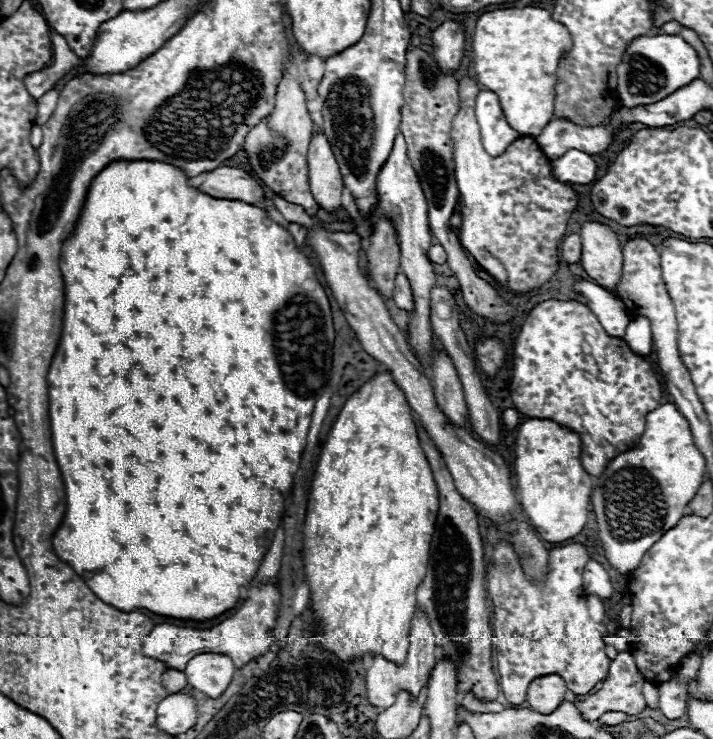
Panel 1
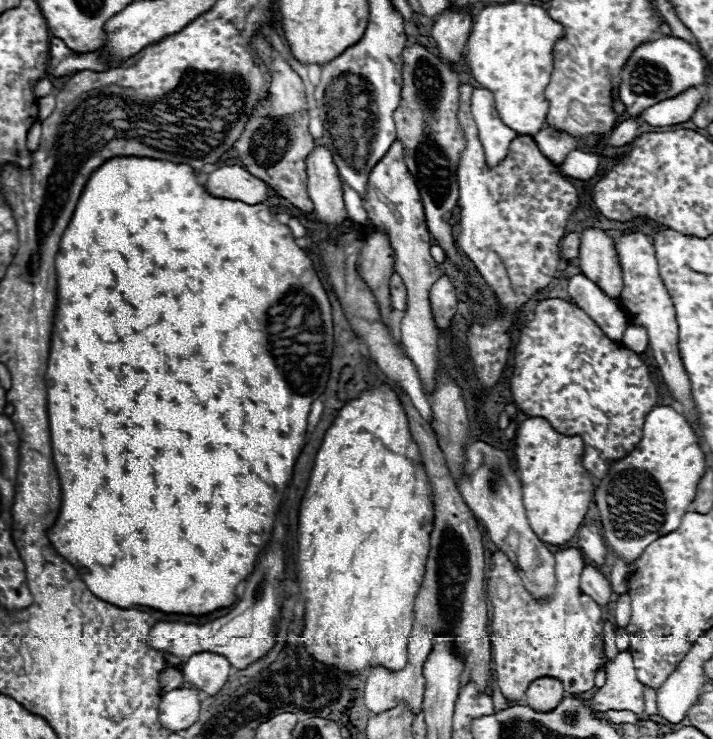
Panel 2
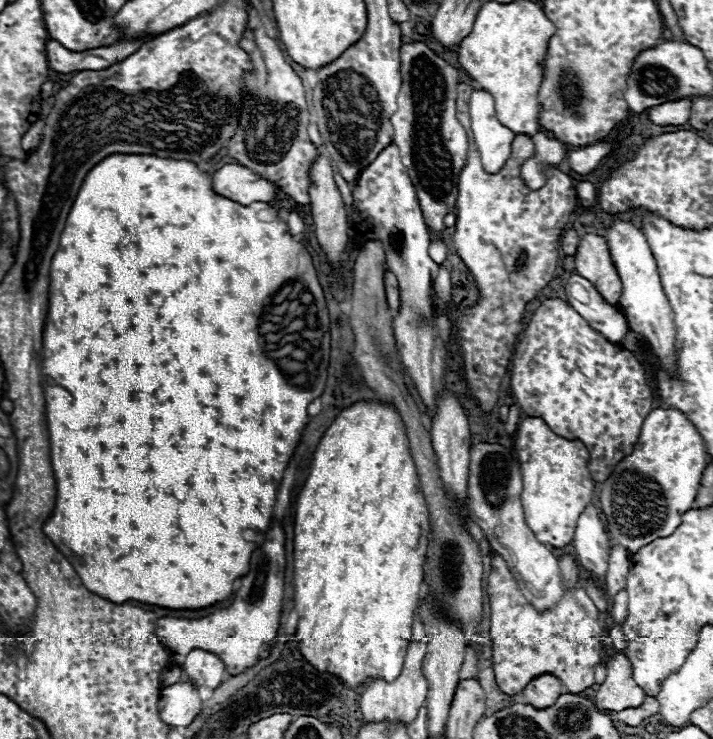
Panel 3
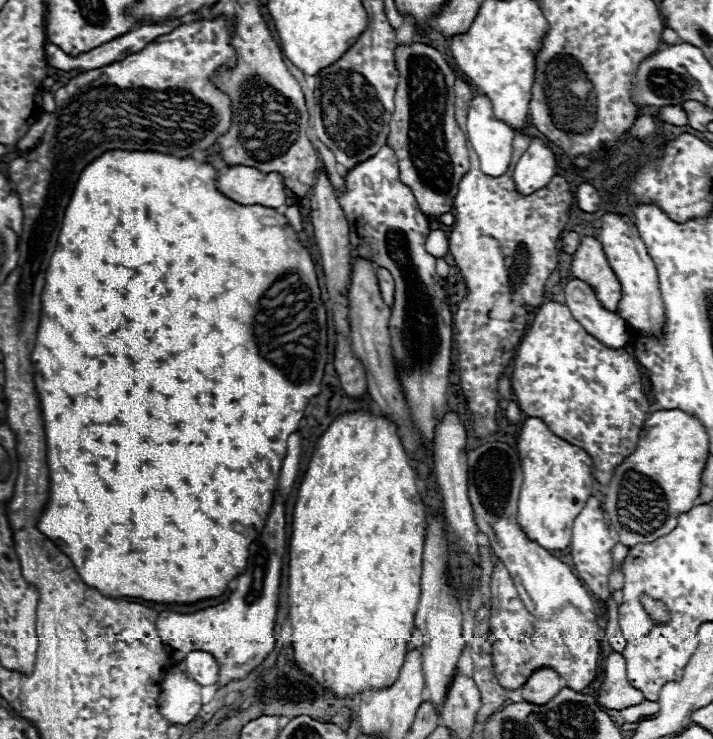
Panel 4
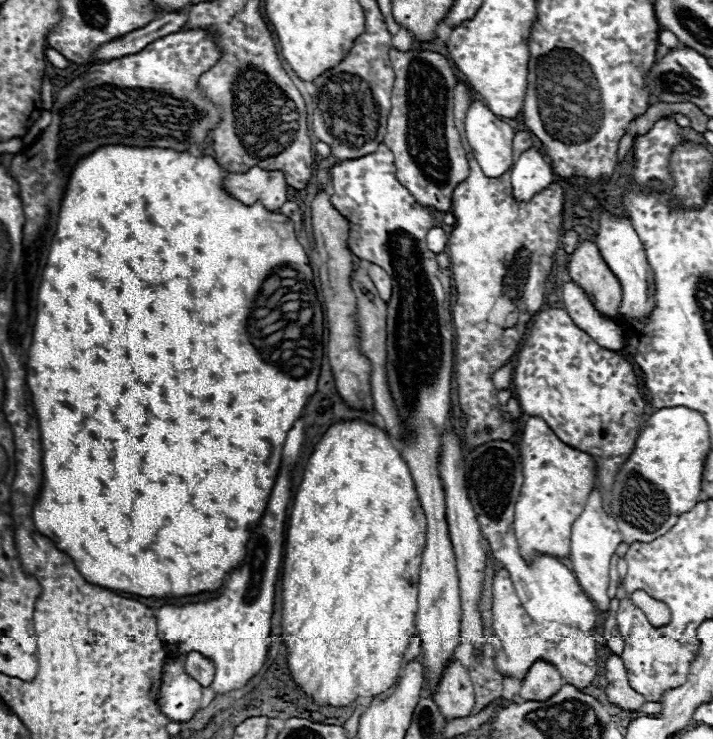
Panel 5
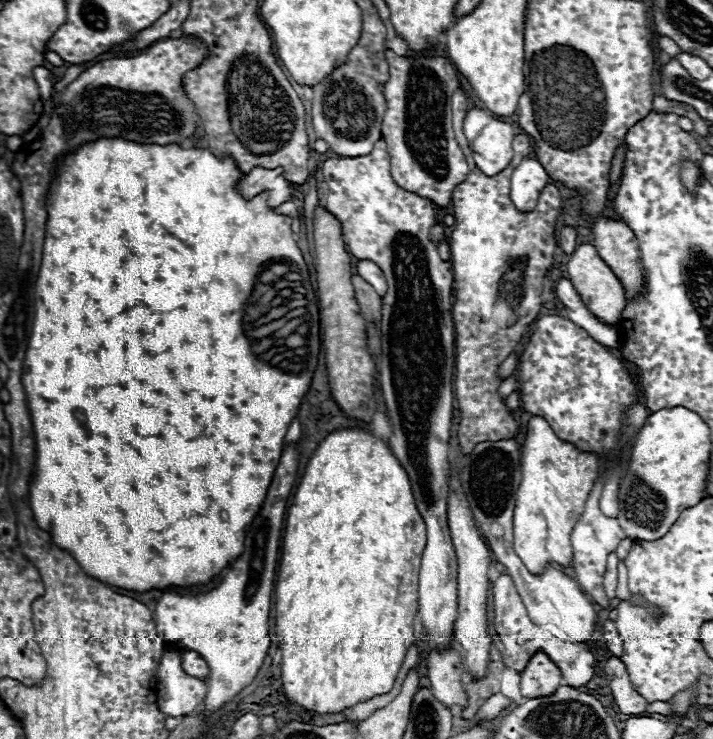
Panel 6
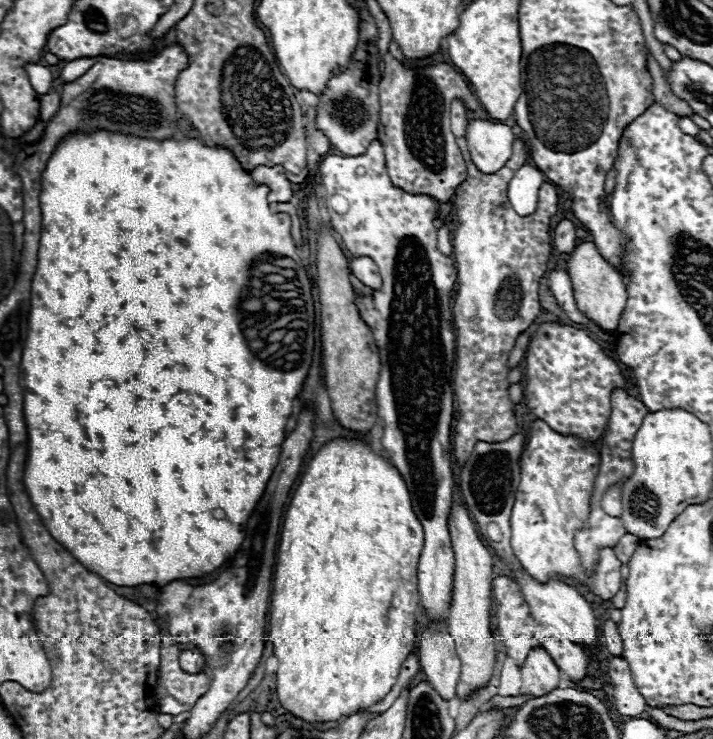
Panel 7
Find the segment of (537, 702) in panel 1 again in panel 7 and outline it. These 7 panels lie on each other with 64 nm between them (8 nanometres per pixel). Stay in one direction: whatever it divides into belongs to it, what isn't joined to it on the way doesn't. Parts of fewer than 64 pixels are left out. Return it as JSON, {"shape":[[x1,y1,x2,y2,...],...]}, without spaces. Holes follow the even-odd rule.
{"shape":[[532,648,532,652,528,652,526,656,526,662,522,664,520,694,544,696,558,688,560,678,562,672,556,662,548,656,548,652,542,648]]}

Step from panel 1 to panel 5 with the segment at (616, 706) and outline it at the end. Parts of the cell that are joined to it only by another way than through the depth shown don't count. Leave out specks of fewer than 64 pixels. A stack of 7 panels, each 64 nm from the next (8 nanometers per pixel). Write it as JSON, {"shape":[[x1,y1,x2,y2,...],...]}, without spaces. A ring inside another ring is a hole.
{"shape":[[612,654,606,660,606,696,610,702,620,706,622,710,640,710,640,706,646,702,642,694,638,694,630,684,626,676,626,668,620,656]]}

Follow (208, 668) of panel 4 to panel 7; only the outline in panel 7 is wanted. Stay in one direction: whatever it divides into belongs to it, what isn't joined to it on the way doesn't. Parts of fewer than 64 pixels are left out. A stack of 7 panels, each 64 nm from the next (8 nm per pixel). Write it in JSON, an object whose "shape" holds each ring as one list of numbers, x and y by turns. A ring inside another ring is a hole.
{"shape":[[182,650,180,656,178,656,178,662,182,666,182,670,194,674,194,672,200,672,204,668,204,658,200,654,200,650]]}

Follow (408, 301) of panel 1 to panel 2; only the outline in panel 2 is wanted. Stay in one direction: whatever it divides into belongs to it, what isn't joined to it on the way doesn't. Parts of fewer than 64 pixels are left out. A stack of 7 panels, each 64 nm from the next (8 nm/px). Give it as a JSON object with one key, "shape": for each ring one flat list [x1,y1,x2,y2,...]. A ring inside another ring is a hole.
{"shape":[[392,274,392,278,390,278,390,302,392,302,392,308,396,308,396,310,406,308,406,288,398,274]]}

